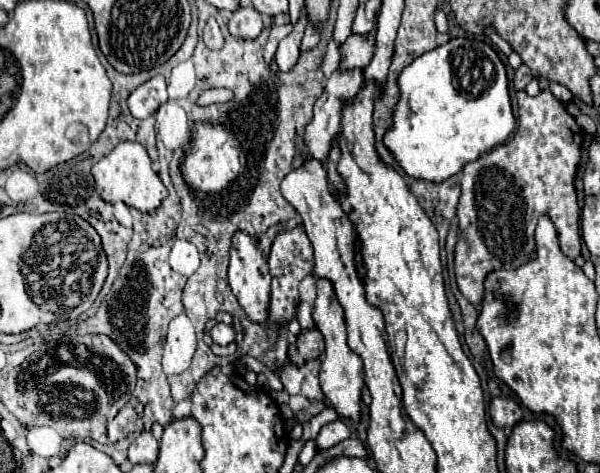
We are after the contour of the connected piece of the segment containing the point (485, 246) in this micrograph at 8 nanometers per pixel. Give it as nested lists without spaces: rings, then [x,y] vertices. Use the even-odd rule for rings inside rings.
[[[543,89],[537,97],[517,91],[517,101],[519,125],[515,139],[497,145],[463,167],[461,199],[457,207],[459,241],[455,249],[455,273],[459,291],[475,305],[483,303],[483,281],[491,271],[517,269],[533,261],[539,215],[547,215],[555,223],[561,251],[569,259],[581,255],[581,209],[573,181],[581,161],[583,129],[549,89]],[[521,207],[525,211],[523,221]]]

